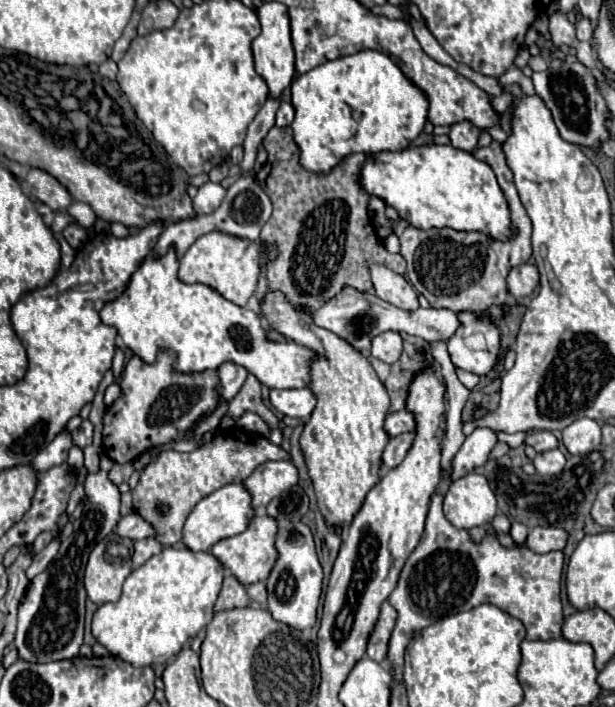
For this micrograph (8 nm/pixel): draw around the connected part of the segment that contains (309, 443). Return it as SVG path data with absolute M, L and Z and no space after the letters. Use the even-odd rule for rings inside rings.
M268 290L264 294L260 312L270 330L280 332L288 340L310 348L320 356L310 364L310 390L316 396L316 408L304 424L300 448L322 516L330 526L344 528L360 510L368 490L378 482L380 456L388 442L388 434L384 432L384 418L390 406L388 392L360 350L354 350L354 346L344 338L338 338L338 334L314 326L312 312L290 306L278 290Z

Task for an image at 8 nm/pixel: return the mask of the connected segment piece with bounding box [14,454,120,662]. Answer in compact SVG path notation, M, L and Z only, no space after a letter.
M100 454L100 470L86 476L84 488L88 504L84 514L74 526L74 534L62 540L62 546L52 560L52 564L38 574L20 604L18 610L18 630L16 630L16 648L22 660L28 662L54 662L54 660L68 660L76 658L84 638L84 568L88 562L88 554L92 548L106 538L120 520L120 492L114 482L110 482L108 472L114 462Z

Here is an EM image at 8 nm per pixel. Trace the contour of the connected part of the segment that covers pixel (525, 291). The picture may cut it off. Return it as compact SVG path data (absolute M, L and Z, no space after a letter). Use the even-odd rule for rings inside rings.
M522 264L522 266L516 266L514 270L510 270L506 282L508 282L508 292L514 296L514 298L524 298L524 296L530 296L532 290L538 286L538 280L540 280L540 274L538 274L538 268L534 264Z

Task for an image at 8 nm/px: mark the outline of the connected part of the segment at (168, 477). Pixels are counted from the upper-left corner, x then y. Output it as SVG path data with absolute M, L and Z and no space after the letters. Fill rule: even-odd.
M228 428L214 434L214 438L192 452L162 452L152 464L148 464L138 480L138 486L132 490L134 512L146 518L154 526L154 538L166 548L174 546L182 538L182 524L190 510L214 490L244 482L260 464L268 460L290 460L290 454L280 446L272 444L268 438L250 434L240 428Z

